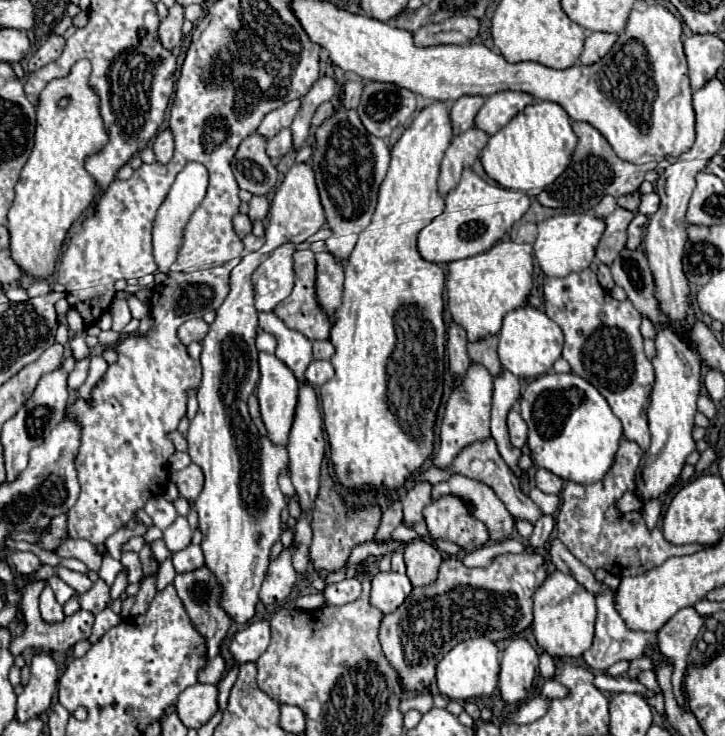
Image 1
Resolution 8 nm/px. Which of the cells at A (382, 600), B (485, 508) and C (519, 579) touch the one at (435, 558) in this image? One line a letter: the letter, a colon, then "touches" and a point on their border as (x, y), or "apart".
A: touches (409, 580)
B: apart
C: touches (436, 576)

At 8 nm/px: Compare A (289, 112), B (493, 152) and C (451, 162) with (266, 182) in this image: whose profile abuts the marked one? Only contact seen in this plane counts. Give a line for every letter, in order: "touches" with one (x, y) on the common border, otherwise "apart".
A: touches (261, 135)
B: apart
C: apart

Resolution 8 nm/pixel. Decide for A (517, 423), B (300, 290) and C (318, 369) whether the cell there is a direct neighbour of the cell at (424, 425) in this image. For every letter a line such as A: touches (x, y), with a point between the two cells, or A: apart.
A: apart
B: touches (330, 330)
C: touches (331, 377)

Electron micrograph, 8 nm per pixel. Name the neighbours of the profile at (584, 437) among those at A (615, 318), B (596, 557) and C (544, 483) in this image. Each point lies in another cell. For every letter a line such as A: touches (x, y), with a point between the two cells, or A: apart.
A: touches (604, 399)
B: touches (606, 472)
C: touches (552, 473)

